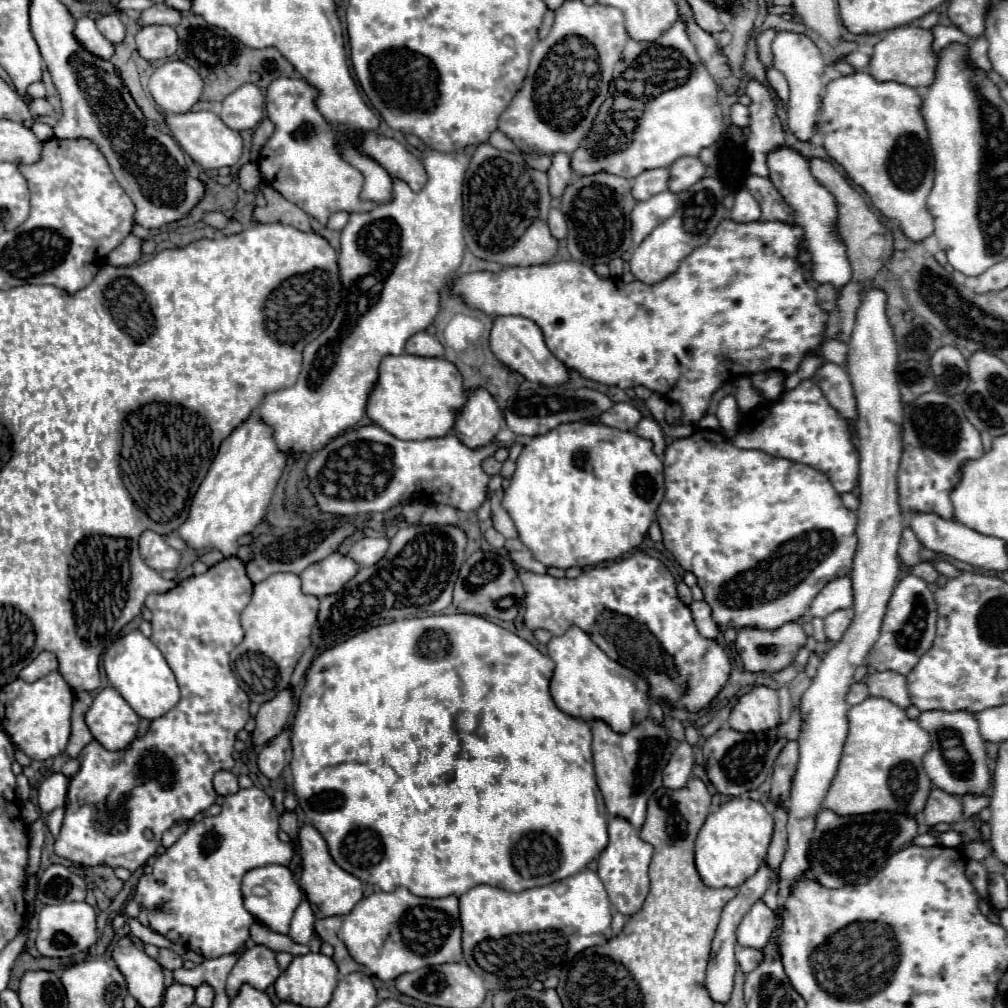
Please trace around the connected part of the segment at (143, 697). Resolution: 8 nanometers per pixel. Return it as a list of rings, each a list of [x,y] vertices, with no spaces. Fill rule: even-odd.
[[[134,630],[110,644],[104,654],[104,670],[112,688],[120,692],[140,718],[160,718],[180,700],[180,690],[168,662],[162,652],[144,634],[140,634],[140,630]]]

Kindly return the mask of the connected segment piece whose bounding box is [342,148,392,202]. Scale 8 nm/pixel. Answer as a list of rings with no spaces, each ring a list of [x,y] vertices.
[[[344,148],[342,156],[354,166],[358,168],[366,182],[364,182],[364,190],[362,196],[376,200],[376,202],[386,202],[392,196],[392,178],[388,178],[386,170],[380,168],[376,162],[372,162],[370,158],[362,156],[356,148]]]

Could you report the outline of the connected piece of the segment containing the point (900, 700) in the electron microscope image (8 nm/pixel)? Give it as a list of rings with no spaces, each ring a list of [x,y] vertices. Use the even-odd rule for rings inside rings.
[[[874,672],[868,676],[866,684],[868,684],[868,690],[872,696],[886,698],[900,708],[910,706],[910,698],[908,698],[908,690],[906,690],[906,678],[902,674]]]

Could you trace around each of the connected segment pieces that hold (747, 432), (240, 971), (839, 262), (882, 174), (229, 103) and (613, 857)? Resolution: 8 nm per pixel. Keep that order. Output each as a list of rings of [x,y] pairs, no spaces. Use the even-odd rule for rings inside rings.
[[[804,380],[798,384],[798,388],[784,392],[780,402],[774,400],[762,404],[758,410],[746,414],[742,428],[732,442],[740,448],[762,450],[772,456],[808,464],[824,472],[840,494],[850,492],[858,482],[858,454],[852,438],[848,436],[848,426],[824,398],[814,380]]]
[[[256,944],[248,948],[234,964],[226,982],[226,990],[228,996],[234,996],[240,984],[244,982],[252,984],[258,990],[266,990],[276,982],[278,976],[280,976],[280,968],[276,962],[276,952],[272,952],[262,944]]]
[[[780,146],[768,152],[768,170],[772,184],[778,188],[782,198],[792,206],[796,224],[804,228],[802,248],[812,254],[812,278],[820,284],[828,282],[836,286],[836,290],[842,288],[850,280],[852,268],[846,258],[844,244],[836,238],[836,204],[832,194],[820,182],[816,182],[816,178],[810,172],[808,160],[790,146]]]
[[[856,72],[832,80],[822,104],[822,136],[828,156],[870,196],[874,208],[898,222],[906,238],[922,242],[932,236],[926,198],[934,184],[934,156],[916,90],[898,82],[876,82],[868,72]]]
[[[244,84],[222,100],[220,118],[232,130],[248,130],[260,124],[264,116],[264,96],[258,86]]]
[[[622,818],[608,820],[608,838],[608,846],[598,858],[598,876],[606,886],[612,906],[624,916],[634,916],[648,894],[648,864],[652,858],[652,846],[648,846],[648,842],[640,838],[638,830]]]

